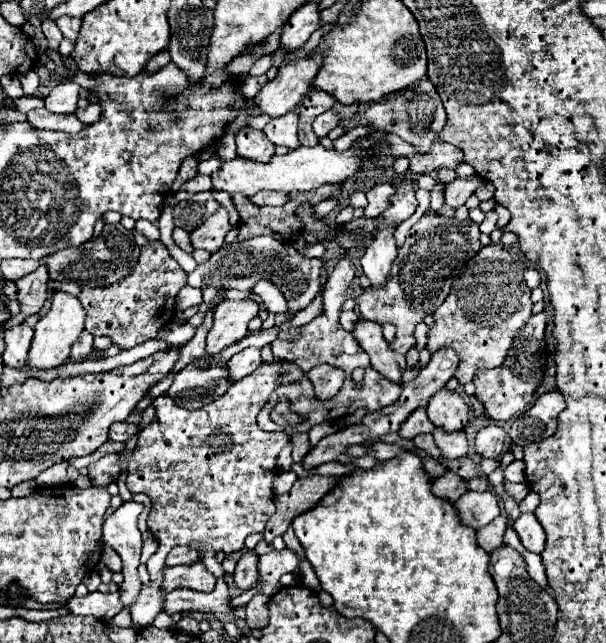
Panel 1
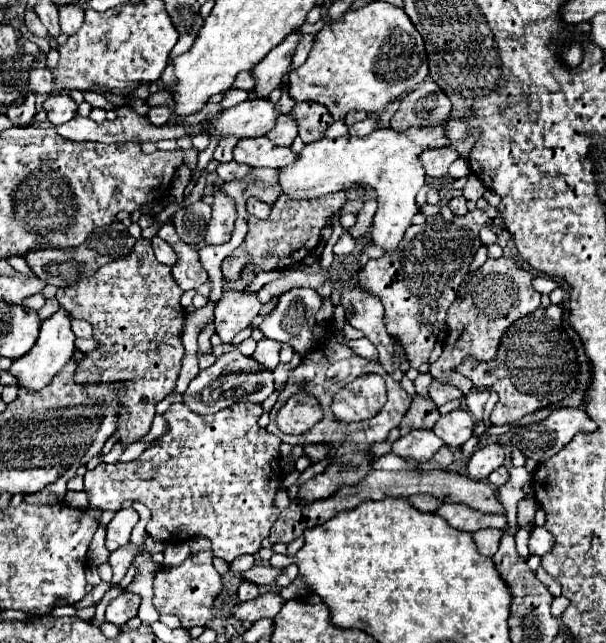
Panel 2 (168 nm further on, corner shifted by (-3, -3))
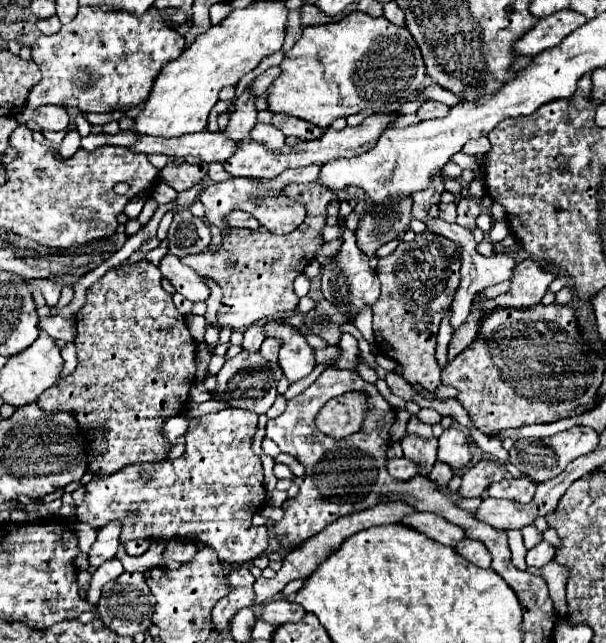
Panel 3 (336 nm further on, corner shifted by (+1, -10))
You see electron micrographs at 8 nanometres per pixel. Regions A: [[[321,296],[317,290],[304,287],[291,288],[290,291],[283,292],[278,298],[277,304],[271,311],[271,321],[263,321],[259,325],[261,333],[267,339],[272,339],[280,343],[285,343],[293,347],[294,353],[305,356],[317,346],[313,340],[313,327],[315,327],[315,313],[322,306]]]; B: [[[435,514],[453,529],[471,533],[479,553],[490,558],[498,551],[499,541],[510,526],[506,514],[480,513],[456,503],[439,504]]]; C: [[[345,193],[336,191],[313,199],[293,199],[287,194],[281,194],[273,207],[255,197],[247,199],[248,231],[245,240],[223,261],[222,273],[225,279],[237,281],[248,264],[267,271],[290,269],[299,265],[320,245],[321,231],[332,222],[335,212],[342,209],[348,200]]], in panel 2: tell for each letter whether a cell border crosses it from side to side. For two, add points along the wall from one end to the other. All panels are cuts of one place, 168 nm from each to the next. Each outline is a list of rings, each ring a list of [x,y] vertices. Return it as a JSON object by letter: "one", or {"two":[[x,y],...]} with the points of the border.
{"A":"one","B":{"two":[[504,531],[500,528],[485,527],[476,530],[472,534]]},"C":{"two":[[272,207],[268,215],[263,219],[251,215],[248,216]]}}

